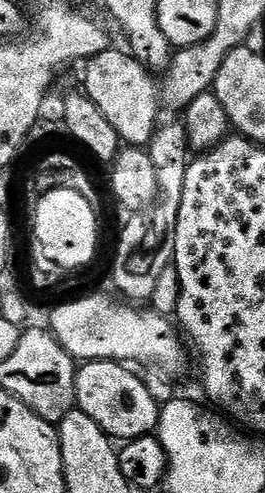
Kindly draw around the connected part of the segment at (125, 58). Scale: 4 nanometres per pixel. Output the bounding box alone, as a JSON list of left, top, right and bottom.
[83,51,162,148]

